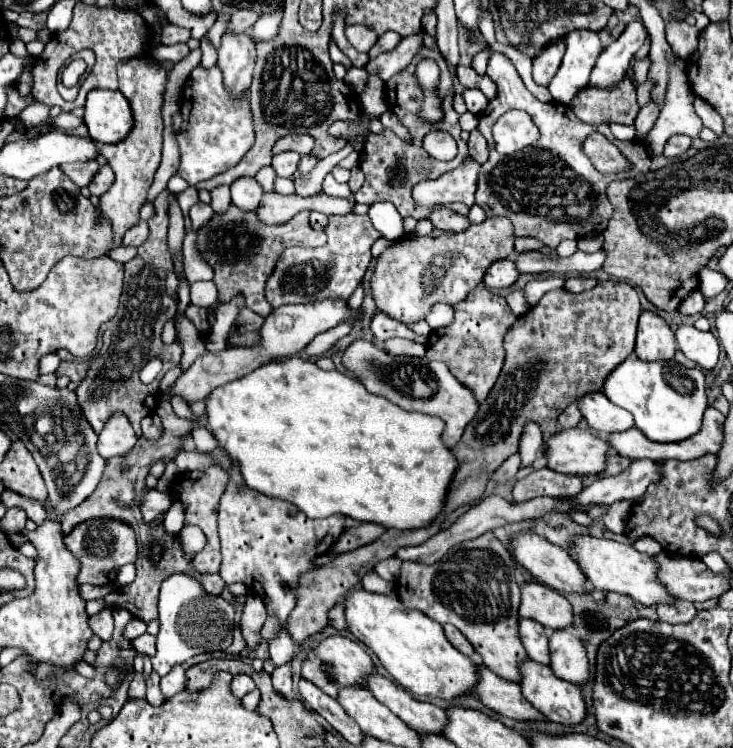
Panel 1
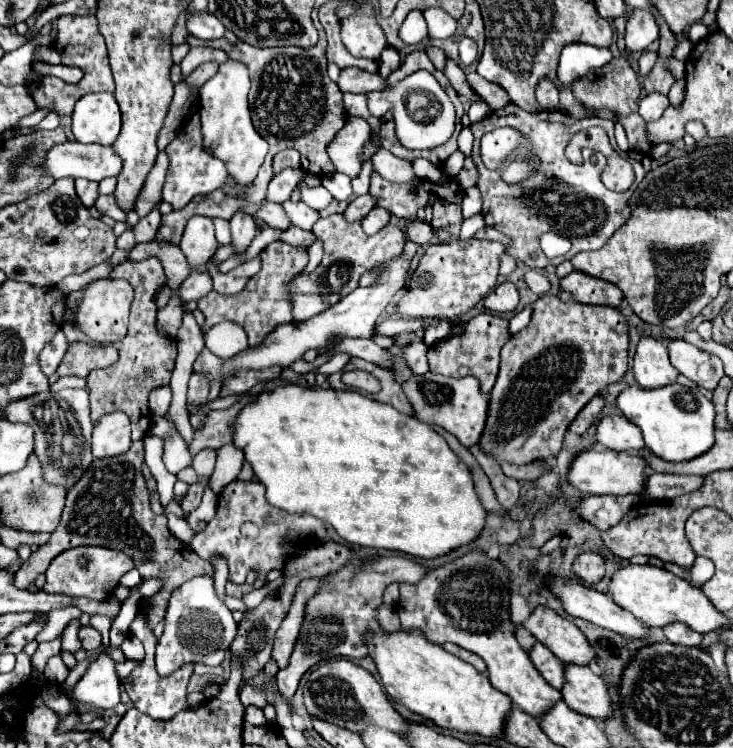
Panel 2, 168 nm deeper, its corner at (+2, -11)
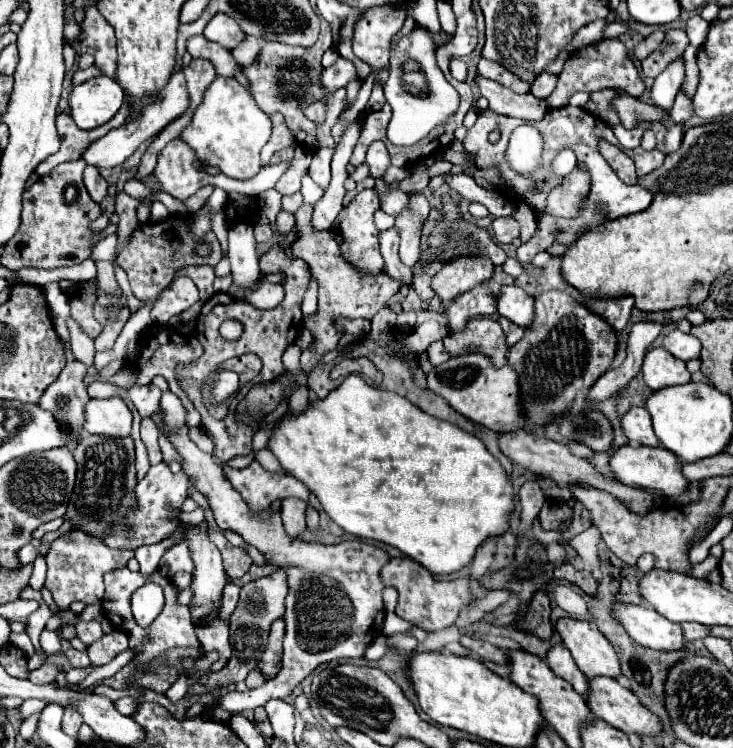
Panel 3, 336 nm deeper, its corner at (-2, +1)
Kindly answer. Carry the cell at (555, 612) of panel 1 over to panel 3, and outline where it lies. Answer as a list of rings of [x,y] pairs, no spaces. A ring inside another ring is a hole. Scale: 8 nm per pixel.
[[[560,618],[556,622],[556,632],[586,678],[596,674],[616,678],[620,674],[620,660],[614,648],[590,622]]]

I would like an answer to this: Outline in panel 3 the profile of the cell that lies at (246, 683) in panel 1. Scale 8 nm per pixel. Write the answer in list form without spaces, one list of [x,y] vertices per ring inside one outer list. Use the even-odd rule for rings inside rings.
[[[252,670],[252,672],[248,674],[248,678],[246,678],[246,686],[248,686],[248,688],[258,688],[258,686],[266,684],[268,680],[270,680],[270,678],[264,676],[264,672],[260,672],[260,670]]]

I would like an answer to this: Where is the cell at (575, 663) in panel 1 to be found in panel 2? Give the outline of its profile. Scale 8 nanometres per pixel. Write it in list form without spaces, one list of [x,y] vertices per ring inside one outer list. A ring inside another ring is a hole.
[[[566,666],[566,684],[562,688],[564,702],[578,714],[608,720],[612,716],[612,700],[604,680],[588,666]]]

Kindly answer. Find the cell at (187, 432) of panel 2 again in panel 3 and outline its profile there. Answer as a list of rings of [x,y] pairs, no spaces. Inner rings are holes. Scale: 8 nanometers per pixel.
[[[188,428],[188,436],[190,436],[190,440],[194,440],[194,444],[200,450],[212,452],[212,442],[210,442],[210,438],[206,436],[206,432],[202,428]]]

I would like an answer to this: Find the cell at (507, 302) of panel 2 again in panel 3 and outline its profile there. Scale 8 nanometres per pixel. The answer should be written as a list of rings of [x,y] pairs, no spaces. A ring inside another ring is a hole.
[[[504,284],[498,292],[498,312],[506,318],[510,318],[512,322],[516,322],[518,326],[532,324],[532,316],[534,316],[534,298],[528,296],[522,288],[514,286],[514,284]]]

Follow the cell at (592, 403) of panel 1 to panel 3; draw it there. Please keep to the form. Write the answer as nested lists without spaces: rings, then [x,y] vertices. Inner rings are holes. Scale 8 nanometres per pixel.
[[[632,406],[624,416],[622,416],[622,432],[630,440],[630,444],[642,444],[642,446],[656,446],[656,434],[652,432],[652,422],[648,416],[646,408],[636,408]]]

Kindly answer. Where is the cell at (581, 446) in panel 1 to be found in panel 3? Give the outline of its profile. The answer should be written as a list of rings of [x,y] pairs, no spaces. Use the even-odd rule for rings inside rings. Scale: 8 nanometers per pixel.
[[[620,446],[614,450],[612,458],[610,458],[610,472],[614,474],[614,478],[626,486],[632,488],[642,488],[648,492],[656,492],[662,496],[678,496],[686,490],[688,482],[684,482],[684,476],[680,472],[680,462],[678,458],[668,452],[666,448],[658,446],[658,448],[648,448],[648,446]]]

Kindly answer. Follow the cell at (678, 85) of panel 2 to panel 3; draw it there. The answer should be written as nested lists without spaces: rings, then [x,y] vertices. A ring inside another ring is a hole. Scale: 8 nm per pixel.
[[[680,90],[678,96],[676,96],[676,100],[674,100],[674,106],[672,106],[672,110],[670,110],[670,118],[672,118],[676,124],[682,124],[682,122],[686,122],[692,114],[694,114],[692,98]]]

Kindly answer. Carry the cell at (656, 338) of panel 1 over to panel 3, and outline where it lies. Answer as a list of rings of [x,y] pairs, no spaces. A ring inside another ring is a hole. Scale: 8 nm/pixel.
[[[662,346],[646,352],[642,374],[644,374],[644,382],[652,390],[674,386],[674,384],[686,384],[690,380],[690,372],[686,370],[686,364],[674,358],[670,352],[666,352]]]

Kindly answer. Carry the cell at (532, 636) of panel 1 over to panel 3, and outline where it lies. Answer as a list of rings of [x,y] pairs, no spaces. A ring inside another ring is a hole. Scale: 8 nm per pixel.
[[[560,644],[552,646],[548,650],[546,662],[552,668],[552,672],[556,676],[564,678],[566,682],[570,682],[578,694],[586,694],[588,692],[588,678],[580,672],[580,668],[576,668],[570,652],[564,646],[560,646]]]

